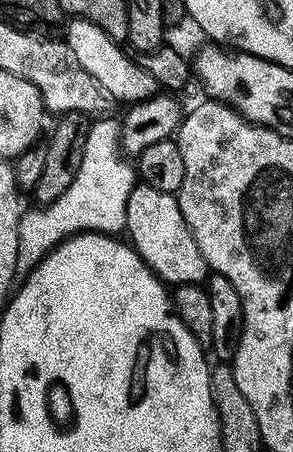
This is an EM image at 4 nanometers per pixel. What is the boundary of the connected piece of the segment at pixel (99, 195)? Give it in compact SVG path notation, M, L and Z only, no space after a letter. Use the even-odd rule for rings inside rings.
M115 119L97 120L84 133L82 162L71 186L59 199L39 211L22 211L19 226L19 250L17 271L28 274L52 248L78 232L104 232L121 234L127 222L127 198L135 183L135 168L128 159L121 158L121 125ZM121 155L121 156L120 156ZM129 162L129 164L128 164Z

